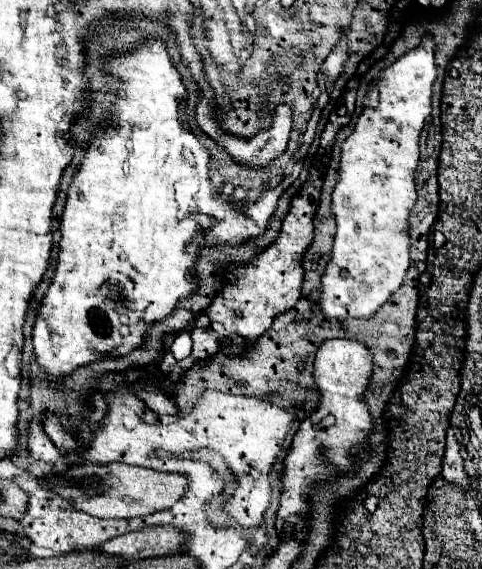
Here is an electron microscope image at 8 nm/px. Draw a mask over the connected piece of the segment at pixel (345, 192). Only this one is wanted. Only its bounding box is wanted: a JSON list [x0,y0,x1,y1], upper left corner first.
[319,34,436,320]

